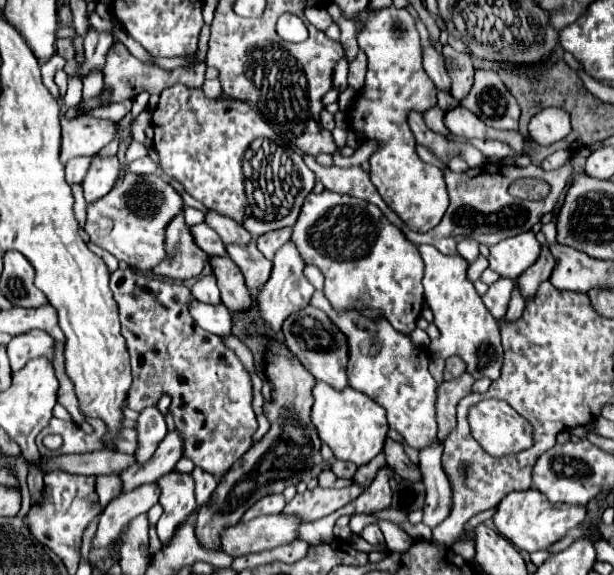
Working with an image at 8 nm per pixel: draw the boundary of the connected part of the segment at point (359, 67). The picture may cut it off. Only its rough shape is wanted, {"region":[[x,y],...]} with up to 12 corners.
{"region":[[359,51],[349,64],[348,86],[360,90],[367,72],[367,57]]}

